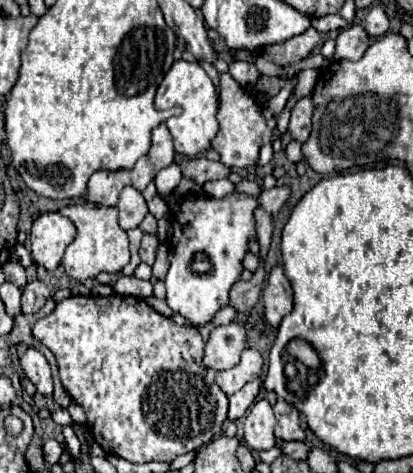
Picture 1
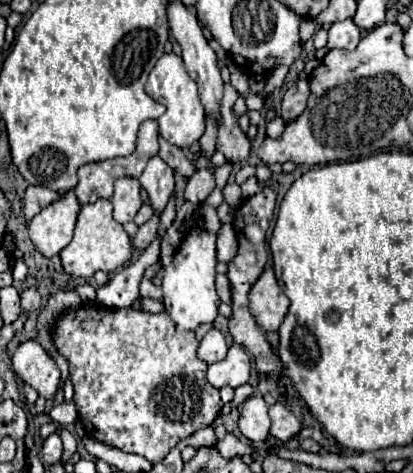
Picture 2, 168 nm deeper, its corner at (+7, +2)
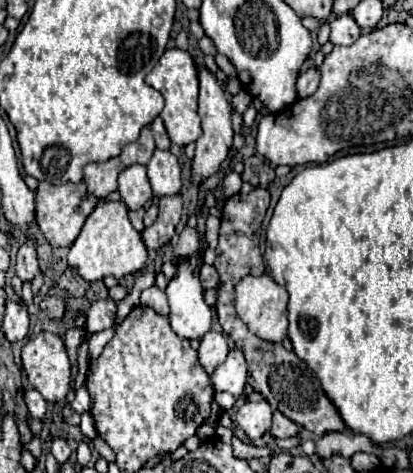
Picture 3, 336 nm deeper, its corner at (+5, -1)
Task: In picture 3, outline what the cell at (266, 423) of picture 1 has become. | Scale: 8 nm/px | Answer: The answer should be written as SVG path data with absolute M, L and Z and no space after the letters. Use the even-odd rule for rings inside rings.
M249 401L239 407L239 411L235 415L235 423L251 439L259 439L259 437L263 437L263 433L267 433L271 429L271 415L273 415L273 409L269 407L267 401L255 401L255 403Z

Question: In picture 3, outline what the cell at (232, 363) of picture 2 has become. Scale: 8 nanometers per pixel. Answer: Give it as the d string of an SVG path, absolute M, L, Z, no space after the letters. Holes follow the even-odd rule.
M231 349L227 355L227 361L217 367L211 379L213 379L215 391L229 391L235 397L241 397L247 381L247 363L243 353L239 349Z

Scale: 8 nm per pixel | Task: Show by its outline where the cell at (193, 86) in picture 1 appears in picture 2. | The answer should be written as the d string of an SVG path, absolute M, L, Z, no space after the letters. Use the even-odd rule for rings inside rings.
M173 52L163 54L149 74L149 80L145 84L145 92L155 102L159 102L167 108L167 112L157 122L159 122L159 134L169 144L175 144L179 148L187 148L203 136L203 132L205 132L205 110L203 110L203 104L199 98L197 82L187 74L187 68L185 68L181 56L175 56Z

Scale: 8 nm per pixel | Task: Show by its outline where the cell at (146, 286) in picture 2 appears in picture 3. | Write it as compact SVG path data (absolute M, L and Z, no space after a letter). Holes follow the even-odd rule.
M149 287L141 293L141 305L151 307L159 315L169 315L169 305L167 305L167 295L159 287Z

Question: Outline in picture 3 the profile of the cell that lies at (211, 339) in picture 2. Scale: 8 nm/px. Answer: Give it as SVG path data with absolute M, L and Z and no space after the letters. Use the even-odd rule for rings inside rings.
M209 331L207 335L201 337L201 345L199 345L199 361L203 365L203 369L207 371L207 375L213 375L215 367L219 367L225 359L227 359L227 341L221 333L217 331Z

